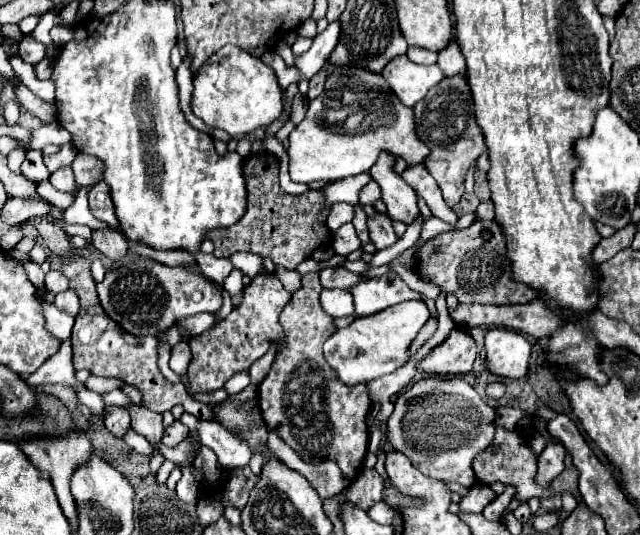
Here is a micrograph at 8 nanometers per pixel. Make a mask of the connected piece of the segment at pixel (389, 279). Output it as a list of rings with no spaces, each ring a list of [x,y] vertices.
[[[387,272],[379,278],[359,282],[351,294],[355,300],[357,316],[375,314],[379,310],[385,310],[385,308],[405,302],[405,300],[422,300],[426,303],[429,311],[438,316],[435,301],[423,294],[413,292],[395,272]]]

